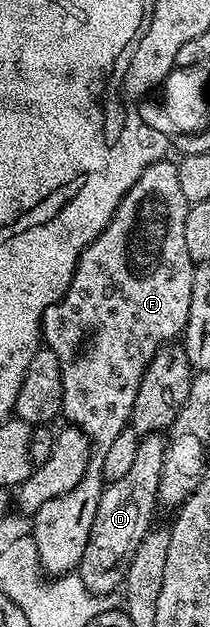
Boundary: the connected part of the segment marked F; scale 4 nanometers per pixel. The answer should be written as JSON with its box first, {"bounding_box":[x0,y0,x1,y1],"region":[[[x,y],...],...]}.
{"bounding_box":[30,161,194,576],"region":[[[168,161],[150,164],[150,168],[138,176],[134,188],[130,188],[118,204],[110,224],[106,224],[104,231],[82,252],[68,291],[44,313],[42,342],[58,356],[58,368],[62,368],[63,417],[88,437],[95,451],[88,459],[88,473],[82,480],[78,480],[66,496],[46,500],[46,504],[31,515],[30,536],[40,557],[39,567],[48,576],[70,574],[79,567],[90,540],[90,528],[94,528],[94,516],[98,516],[98,504],[104,495],[106,482],[101,477],[104,453],[109,451],[118,432],[129,425],[144,369],[161,346],[183,335],[190,316],[194,273],[194,263],[186,250],[186,216],[190,203],[182,196],[182,184],[178,184],[177,163]]]}

